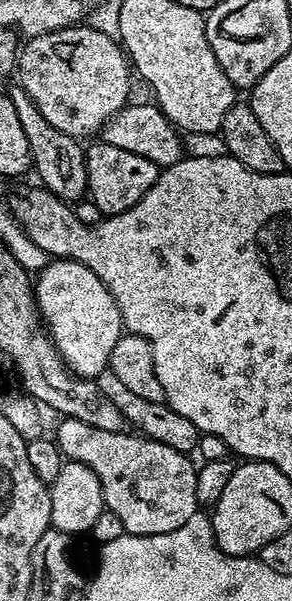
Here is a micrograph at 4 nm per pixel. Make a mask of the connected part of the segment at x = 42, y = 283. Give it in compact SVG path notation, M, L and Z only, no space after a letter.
M52 259L38 273L33 287L39 315L68 368L76 376L88 378L98 378L108 371L113 346L117 346L125 329L121 310L117 310L117 302L113 302L105 282L89 266L81 266L81 262Z

